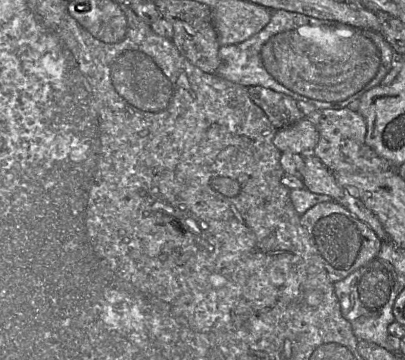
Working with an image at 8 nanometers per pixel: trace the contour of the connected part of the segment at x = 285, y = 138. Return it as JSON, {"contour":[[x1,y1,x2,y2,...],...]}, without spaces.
{"contour":[[307,117,286,128,278,129,273,139,275,146,281,152,302,155,312,153,318,141,319,133]]}

